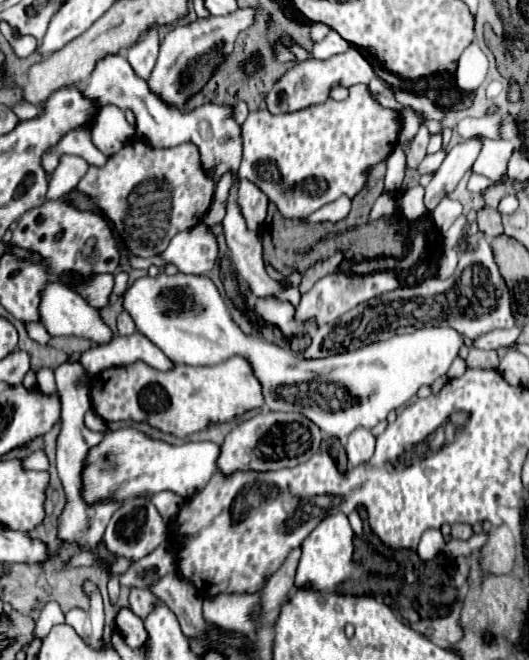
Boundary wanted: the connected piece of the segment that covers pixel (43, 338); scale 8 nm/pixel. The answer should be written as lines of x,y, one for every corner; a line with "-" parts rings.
25,324
25,326
27,326
29,336
31,336
35,342
39,342
39,344
47,344
47,342
51,340
51,334
43,328
43,324

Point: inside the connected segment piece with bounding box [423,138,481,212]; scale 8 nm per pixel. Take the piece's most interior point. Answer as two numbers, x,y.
458,161

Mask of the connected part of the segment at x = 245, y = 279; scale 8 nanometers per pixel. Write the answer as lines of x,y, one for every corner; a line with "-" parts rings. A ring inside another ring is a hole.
233,184
231,188
231,196
229,196
229,202
227,202
227,214
223,218
223,228
225,228
225,238
227,238
227,246
231,250
231,262
237,270
237,278
241,284
247,284
251,288
251,294
255,296
281,296
281,300
289,300
293,306
299,304
299,290
295,286
291,288
279,288
279,284
265,272
263,268
263,260
261,260
261,254
263,254
263,246
261,246
261,236
257,232
251,232
245,228
245,220
237,208
237,184

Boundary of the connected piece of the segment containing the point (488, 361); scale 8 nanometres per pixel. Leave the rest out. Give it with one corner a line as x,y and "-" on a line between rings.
471,348
465,362
467,362
469,368
491,368
491,370
495,370
497,364
499,364
499,356
497,356
495,350

